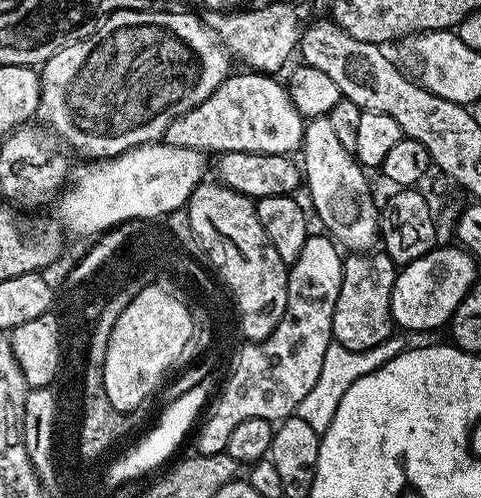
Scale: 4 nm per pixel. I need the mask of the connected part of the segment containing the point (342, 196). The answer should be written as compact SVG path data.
M327 115L309 118L305 122L304 140L301 143L300 163L304 185L314 207L313 214L318 215L324 228L347 252L371 251L379 244L379 206L368 189L367 172L355 159L353 152L341 145Z

